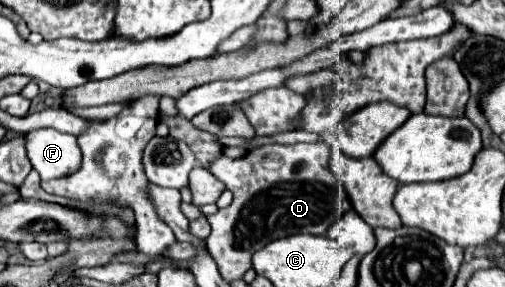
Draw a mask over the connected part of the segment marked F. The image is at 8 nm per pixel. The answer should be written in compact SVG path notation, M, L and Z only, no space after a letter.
M37 129L27 133L27 155L43 181L67 177L81 167L77 137L57 129Z

